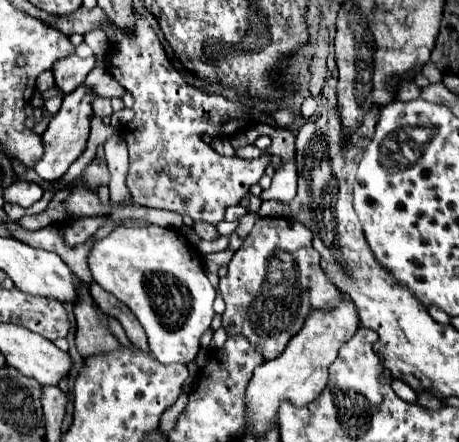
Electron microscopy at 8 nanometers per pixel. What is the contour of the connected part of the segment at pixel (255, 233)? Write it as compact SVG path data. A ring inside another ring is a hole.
M260 216L252 228L252 232L246 236L244 244L234 252L230 264L228 264L228 274L220 278L218 292L222 294L226 302L226 310L222 314L224 318L224 328L228 334L244 334L252 346L266 358L278 358L288 340L302 328L306 316L314 308L328 308L334 298L340 296L338 288L326 278L326 274L320 268L320 254L312 246L312 234L302 226L300 222L286 220L284 218L284 232L280 228L280 220L272 216Z

